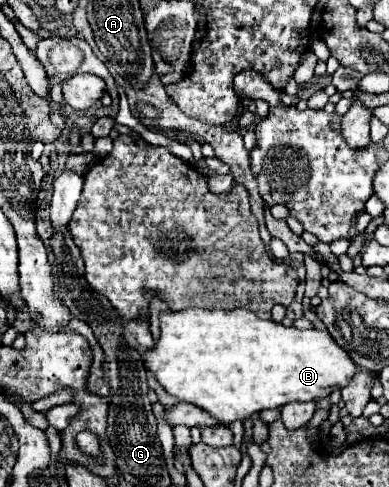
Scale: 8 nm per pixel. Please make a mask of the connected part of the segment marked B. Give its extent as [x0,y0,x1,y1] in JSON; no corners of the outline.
[145,307,357,425]

